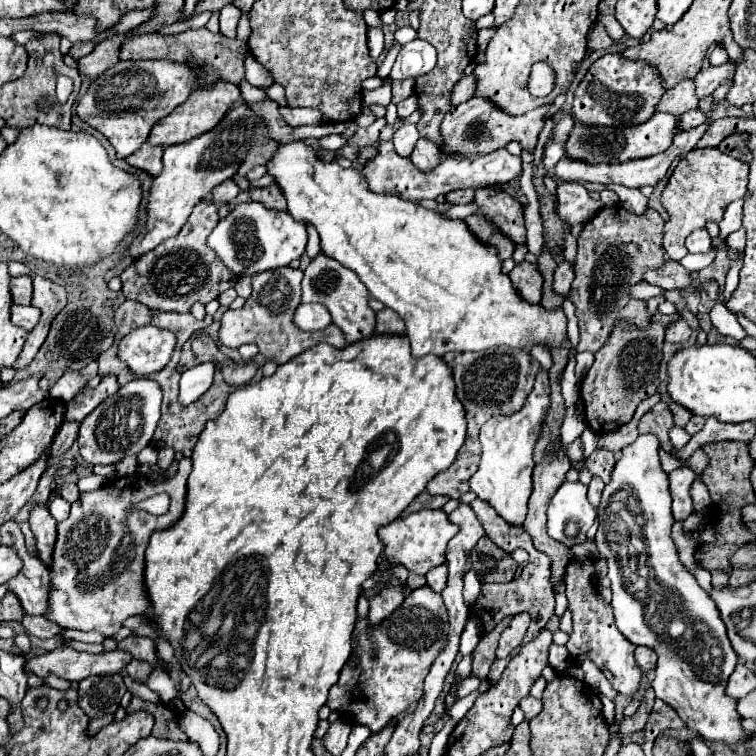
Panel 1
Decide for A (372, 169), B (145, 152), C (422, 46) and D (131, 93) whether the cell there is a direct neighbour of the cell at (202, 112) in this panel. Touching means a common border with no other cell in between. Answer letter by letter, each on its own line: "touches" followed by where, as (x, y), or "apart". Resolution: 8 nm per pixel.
A: apart
B: touches (154, 145)
C: apart
D: touches (169, 113)

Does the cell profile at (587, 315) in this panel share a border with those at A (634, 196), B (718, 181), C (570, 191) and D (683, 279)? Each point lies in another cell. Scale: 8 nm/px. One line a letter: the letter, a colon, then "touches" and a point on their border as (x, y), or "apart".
A: touches (631, 212)
B: touches (662, 239)
C: touches (594, 215)
D: touches (652, 268)

